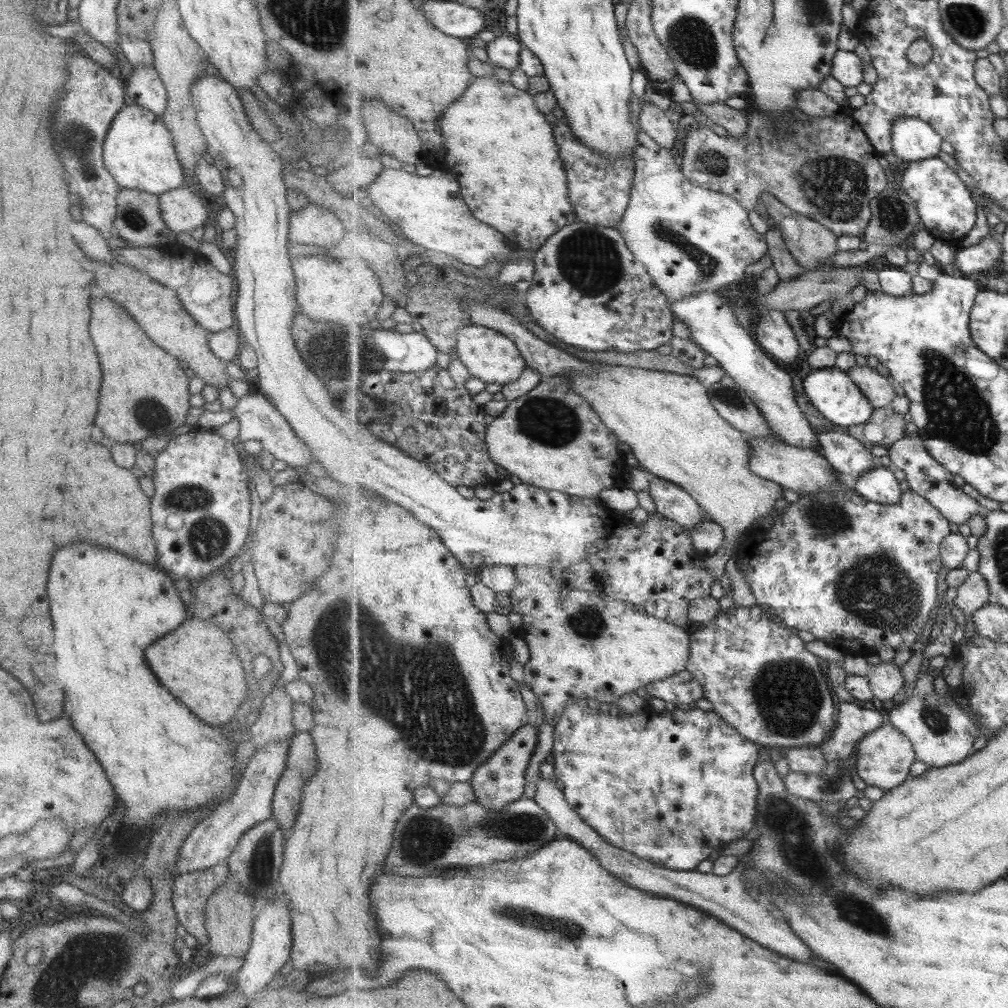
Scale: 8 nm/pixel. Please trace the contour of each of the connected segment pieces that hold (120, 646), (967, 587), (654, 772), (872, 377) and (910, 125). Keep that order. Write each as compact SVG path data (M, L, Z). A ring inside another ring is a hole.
M74 542L70 546L60 548L54 554L52 560L52 568L50 568L50 576L48 576L48 598L50 598L50 610L52 610L52 620L54 620L54 654L56 654L56 672L60 676L60 682L64 684L66 690L66 714L70 716L74 728L80 732L80 736L86 740L88 748L96 754L98 762L102 764L102 768L106 770L108 778L115 788L116 794L120 796L125 804L126 828L122 830L122 834L126 835L126 842L132 842L133 836L140 828L148 829L148 823L156 817L166 816L170 813L188 813L188 811L204 810L205 804L210 805L214 802L222 802L228 800L234 794L231 789L236 788L236 784L232 782L234 776L237 777L237 782L240 780L243 770L236 767L236 747L232 744L232 740L228 736L224 736L218 728L214 726L206 726L200 718L196 718L194 714L190 714L190 710L176 700L160 682L158 678L152 674L152 670L146 664L144 658L144 650L146 646L150 646L152 642L158 640L158 636L164 636L172 630L176 630L184 620L186 620L186 606L182 604L182 599L178 596L179 591L174 587L176 579L163 571L157 565L142 564L138 560L132 560L120 552L114 552L110 548L100 548L94 546L90 542Z
M980 572L970 574L966 584L958 591L954 604L965 612L966 615L973 615L986 605L990 605L992 590L986 576Z
M580 699L566 709L566 715L558 721L554 732L555 766L557 778L565 783L564 792L570 804L590 823L610 844L633 852L640 858L646 859L661 867L677 871L696 871L696 868L712 856L712 852L720 851L723 846L746 836L757 828L758 794L761 784L758 783L756 768L762 756L762 748L757 742L742 736L742 733L731 725L715 710L707 710L702 706L689 707L687 711L669 706L662 712L653 710L650 706L636 714L626 712L618 702L609 703L596 699Z
M857 365L850 368L848 372L877 409L886 408L896 400L896 396L898 396L896 388L886 376L880 374L874 367Z
M902 117L894 120L894 154L908 162L934 158L942 152L945 138L925 120Z

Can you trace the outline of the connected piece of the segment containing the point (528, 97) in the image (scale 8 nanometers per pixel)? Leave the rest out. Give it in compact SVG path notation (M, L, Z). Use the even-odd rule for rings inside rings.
M474 77L466 95L452 104L442 119L448 166L456 172L458 180L462 180L464 196L470 200L472 212L480 220L486 220L488 224L494 224L494 228L502 230L510 242L518 246L517 249L535 254L562 228L579 220L574 204L570 202L569 172L560 156L561 145L548 117L538 108L533 94L516 87L512 80Z

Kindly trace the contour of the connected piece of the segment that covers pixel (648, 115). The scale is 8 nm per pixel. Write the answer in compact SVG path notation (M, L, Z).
M647 102L645 104L642 116L640 116L641 128L646 131L654 140L658 141L664 148L675 150L676 139L683 136L683 132L674 126L674 122L670 120L670 115L664 110L660 110L658 106Z

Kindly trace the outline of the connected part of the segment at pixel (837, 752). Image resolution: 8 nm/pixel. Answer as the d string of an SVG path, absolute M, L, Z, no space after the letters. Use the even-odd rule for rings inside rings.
M839 702L840 714L837 727L831 738L819 748L830 760L849 762L850 756L857 750L858 744L878 728L884 726L885 712L882 709L871 710L854 702Z

